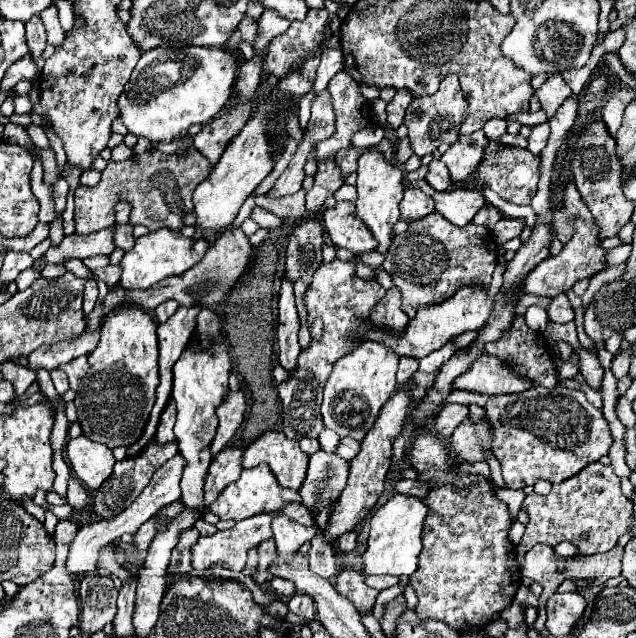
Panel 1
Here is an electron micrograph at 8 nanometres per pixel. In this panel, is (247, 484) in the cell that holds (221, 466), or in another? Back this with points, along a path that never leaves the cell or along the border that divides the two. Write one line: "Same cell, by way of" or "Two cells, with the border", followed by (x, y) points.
Two cells, with the border (207, 506), (210, 506), (218, 498), (218, 495), (228, 485), (230, 485), (230, 483), (234, 483), (234, 481), (237, 481), (240, 478), (243, 469)

